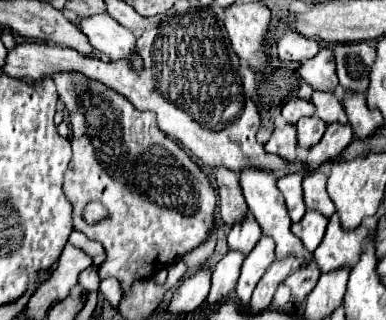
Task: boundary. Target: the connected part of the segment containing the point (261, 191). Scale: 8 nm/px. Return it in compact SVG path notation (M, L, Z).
M246 167L240 171L240 189L244 193L246 205L248 209L254 213L258 225L262 227L264 235L270 235L276 241L276 257L284 259L288 255L294 255L298 261L306 259L306 249L302 245L302 241L298 237L292 235L290 231L290 217L286 213L286 205L284 205L284 197L280 197L280 191L276 187L276 177L272 175L272 171L268 169L260 169L260 167Z

